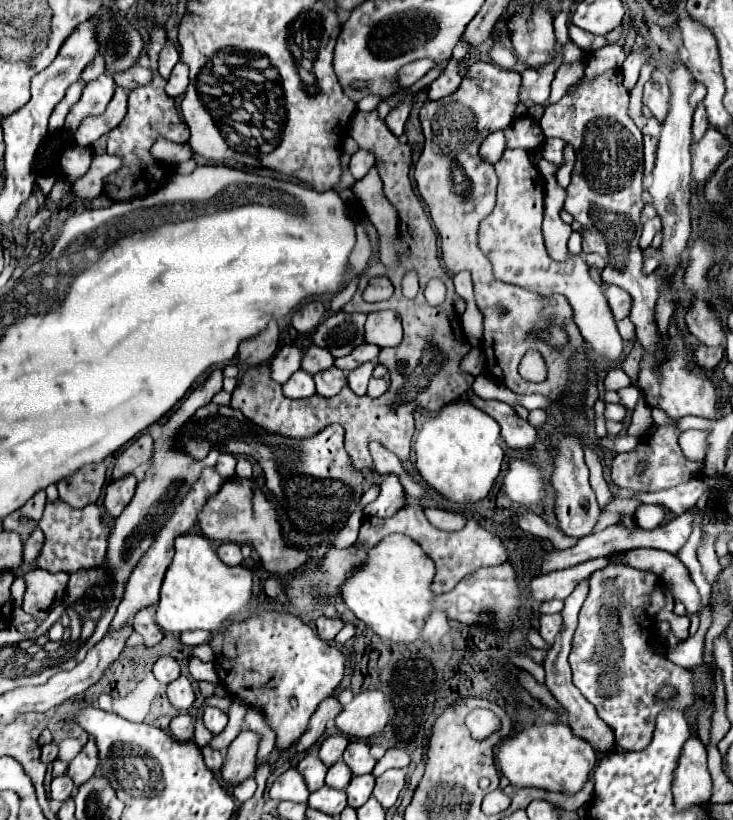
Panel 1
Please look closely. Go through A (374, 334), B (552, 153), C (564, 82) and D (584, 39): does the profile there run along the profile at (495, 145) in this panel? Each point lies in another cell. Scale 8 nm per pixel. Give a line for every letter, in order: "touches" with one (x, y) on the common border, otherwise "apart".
A: apart
B: apart
C: apart
D: apart

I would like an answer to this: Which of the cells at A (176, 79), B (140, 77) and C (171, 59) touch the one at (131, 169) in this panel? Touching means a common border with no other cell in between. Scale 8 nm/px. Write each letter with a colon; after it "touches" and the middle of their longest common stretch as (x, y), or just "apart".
A: touches (166, 92)
B: touches (144, 84)
C: touches (157, 62)

